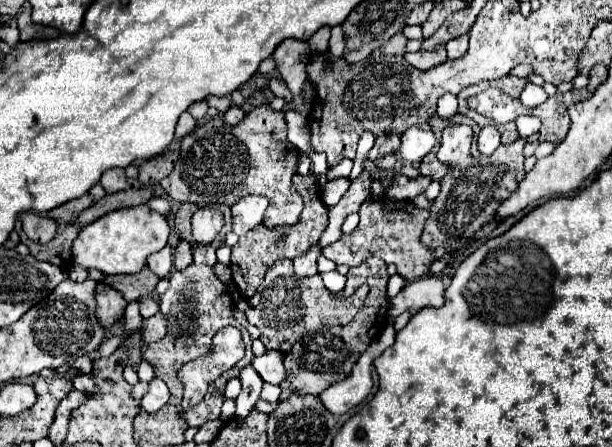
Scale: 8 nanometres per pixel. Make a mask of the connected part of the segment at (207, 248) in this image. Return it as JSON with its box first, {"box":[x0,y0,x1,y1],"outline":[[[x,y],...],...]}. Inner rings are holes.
{"box":[142,203,238,407],"outline":[[[182,203],[178,207],[176,215],[174,215],[176,235],[180,239],[190,241],[192,251],[194,251],[194,261],[184,271],[174,271],[170,275],[170,289],[160,297],[160,313],[166,317],[168,333],[160,341],[150,343],[148,347],[142,349],[142,357],[154,367],[156,377],[162,379],[168,385],[168,389],[170,389],[168,403],[174,405],[174,407],[180,407],[180,403],[182,403],[182,385],[180,385],[180,381],[176,377],[178,369],[184,363],[202,357],[210,349],[212,337],[218,333],[218,329],[228,327],[228,325],[238,325],[238,321],[234,319],[232,297],[226,291],[226,285],[214,273],[214,265],[218,261],[216,249],[224,245],[224,235],[232,231],[230,207],[224,207],[224,205],[220,207],[220,211],[224,213],[224,219],[226,219],[226,225],[220,231],[220,235],[208,245],[200,245],[190,233],[190,217],[192,217],[192,213],[196,209],[198,209],[196,203]]]}

